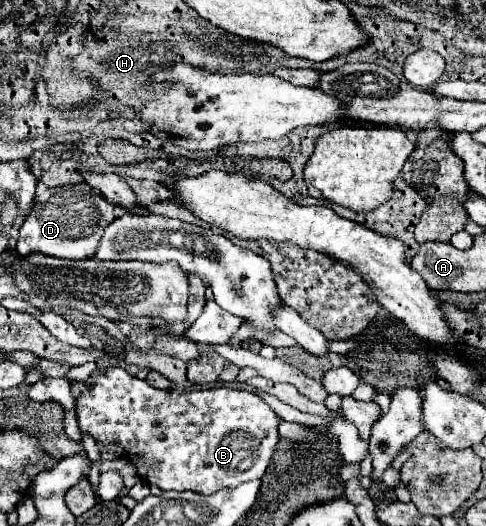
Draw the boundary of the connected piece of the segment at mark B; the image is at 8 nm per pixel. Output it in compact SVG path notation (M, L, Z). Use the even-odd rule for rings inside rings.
M109 367L77 399L79 427L97 443L113 449L123 449L123 455L137 467L145 483L157 485L161 491L195 491L211 495L221 489L261 479L275 449L277 415L251 391L237 389L205 389L205 391L161 391L147 381L131 377L123 367Z

